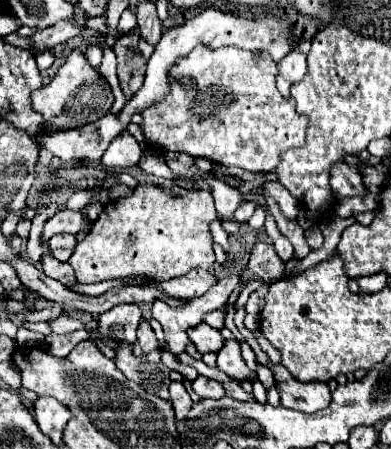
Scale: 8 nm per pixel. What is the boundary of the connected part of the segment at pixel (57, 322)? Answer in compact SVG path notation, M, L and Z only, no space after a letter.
M61 315L53 321L49 321L49 327L53 333L59 333L59 335L65 335L65 333L73 333L77 329L83 329L85 325L79 321L79 319L73 319L69 315Z

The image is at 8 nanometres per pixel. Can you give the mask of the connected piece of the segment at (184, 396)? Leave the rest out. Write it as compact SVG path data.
M173 381L169 385L169 393L171 393L171 405L175 411L175 419L183 421L191 409L193 401L191 401L191 397L189 397L189 393L181 381Z

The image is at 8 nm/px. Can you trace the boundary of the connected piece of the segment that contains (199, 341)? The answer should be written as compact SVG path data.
M199 323L195 327L191 327L191 331L187 331L191 343L197 347L197 351L201 355L205 353L219 353L225 339L221 337L221 333L213 327L209 327L207 323Z

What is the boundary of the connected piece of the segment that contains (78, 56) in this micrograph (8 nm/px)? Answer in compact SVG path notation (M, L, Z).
M75 49L65 65L57 71L57 75L51 79L49 85L37 89L31 97L31 109L39 115L43 115L43 127L47 133L53 131L65 131L65 129L77 129L87 123L93 123L109 113L113 103L113 93L107 85L107 81L101 77L97 69L93 69L83 53Z

